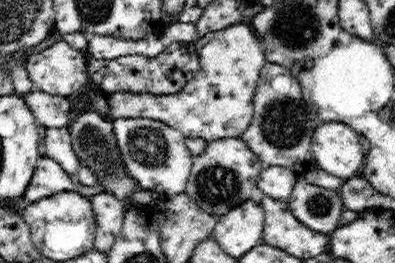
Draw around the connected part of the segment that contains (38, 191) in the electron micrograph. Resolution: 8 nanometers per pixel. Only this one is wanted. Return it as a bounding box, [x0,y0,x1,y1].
[23,156,88,202]

